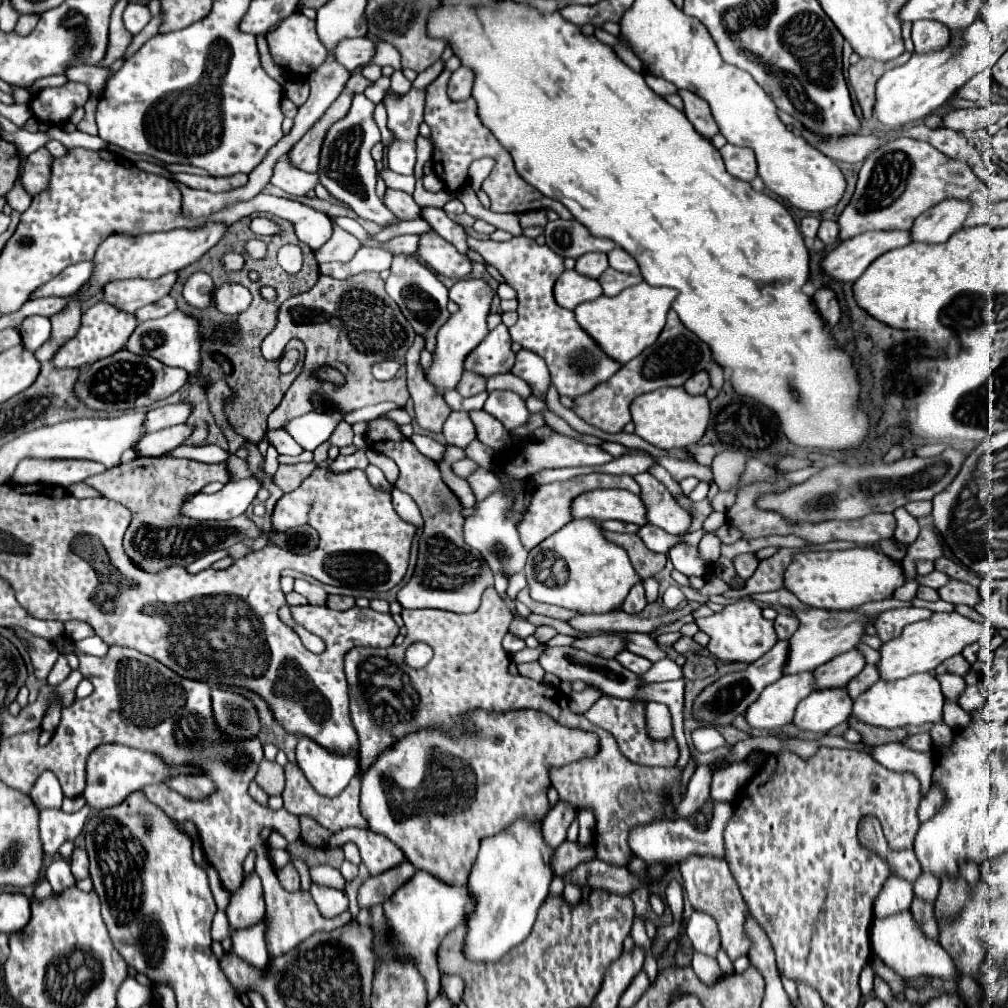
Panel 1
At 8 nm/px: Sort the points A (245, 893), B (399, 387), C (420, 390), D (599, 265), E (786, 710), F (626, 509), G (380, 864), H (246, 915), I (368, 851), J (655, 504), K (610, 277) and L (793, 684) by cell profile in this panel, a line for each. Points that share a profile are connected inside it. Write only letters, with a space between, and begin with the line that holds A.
A H
B
C
D
E L
F
G I
J
K

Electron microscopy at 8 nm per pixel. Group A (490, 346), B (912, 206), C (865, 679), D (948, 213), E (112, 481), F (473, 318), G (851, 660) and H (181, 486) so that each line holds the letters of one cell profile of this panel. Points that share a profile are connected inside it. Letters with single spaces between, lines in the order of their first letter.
A
B
C
D
E H
F
G

